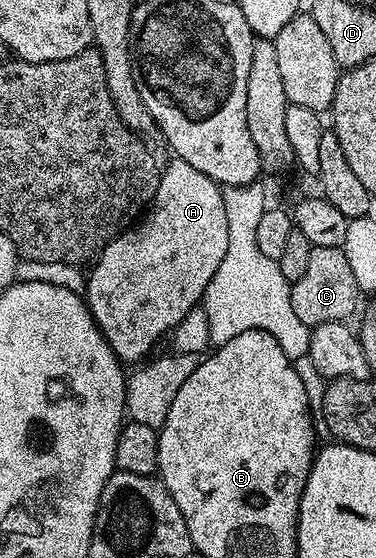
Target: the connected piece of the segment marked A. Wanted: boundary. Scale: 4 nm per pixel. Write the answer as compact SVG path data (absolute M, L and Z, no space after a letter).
M178 157L172 160L168 167L162 168L153 206L134 226L109 241L106 249L94 260L91 275L89 271L85 279L87 307L113 353L127 365L146 360L155 342L163 334L164 338L174 331L189 309L202 304L206 286L213 279L228 248L229 226L222 201L224 188L205 177L201 169L193 169L189 161Z

